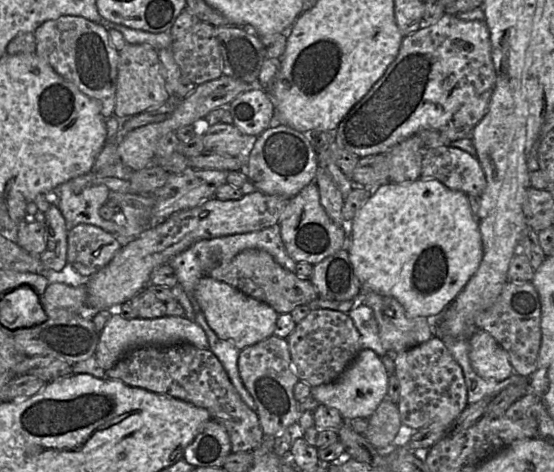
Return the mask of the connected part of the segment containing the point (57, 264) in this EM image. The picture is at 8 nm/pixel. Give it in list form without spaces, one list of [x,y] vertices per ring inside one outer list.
[[[53,201],[44,216],[47,227],[47,246],[38,258],[49,273],[59,273],[67,264],[69,230],[65,218]]]

